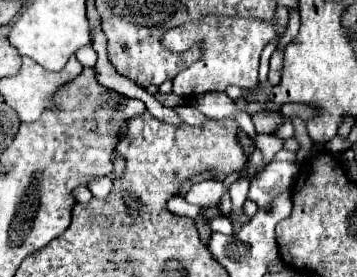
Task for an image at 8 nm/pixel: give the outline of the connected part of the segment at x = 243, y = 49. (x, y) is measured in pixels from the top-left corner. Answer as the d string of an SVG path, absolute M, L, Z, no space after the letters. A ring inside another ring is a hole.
M225 16L201 18L201 22L197 24L189 24L179 30L165 32L163 46L170 51L181 53L189 50L194 44L200 43L203 53L203 58L199 62L185 68L181 74L173 78L173 92L185 98L195 98L213 90L223 92L227 86L233 84L245 90L255 88L261 50L273 36L275 36L275 20L261 22L261 20L225 18Z

